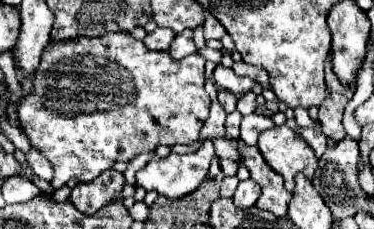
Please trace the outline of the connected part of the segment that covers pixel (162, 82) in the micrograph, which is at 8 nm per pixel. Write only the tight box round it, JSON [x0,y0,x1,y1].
[18,33,210,189]

